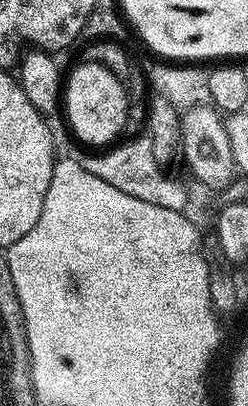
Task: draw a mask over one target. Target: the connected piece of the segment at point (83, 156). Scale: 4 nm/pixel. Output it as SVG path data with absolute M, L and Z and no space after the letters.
M132 136L124 141L103 152L89 152L80 148L80 151L75 151L74 156L80 161L82 168L86 168L86 172L94 172L94 176L106 180L106 184L114 184L114 188L119 188L121 192L126 192L129 196L138 196L138 200L146 200L146 204L158 204L158 208L183 211L189 205L189 187L180 183L178 179L171 178L163 170L165 167L154 156L150 138Z

